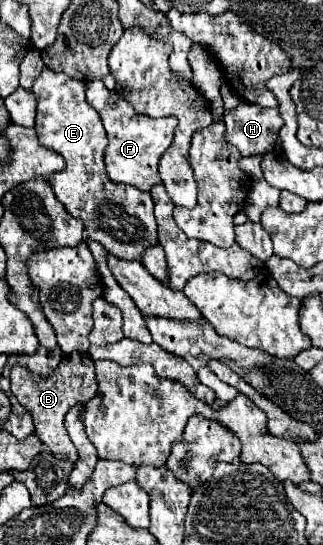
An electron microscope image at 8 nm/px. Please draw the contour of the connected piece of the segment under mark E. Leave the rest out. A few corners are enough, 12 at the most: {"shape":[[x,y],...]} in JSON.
{"shape":[[43,67],[39,143],[49,179],[89,239],[141,261],[157,245],[147,191],[117,185],[85,83]]}

